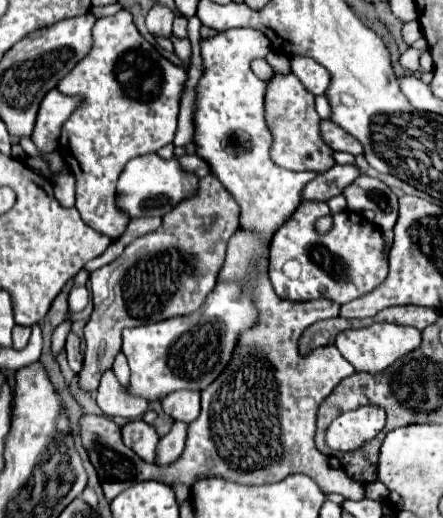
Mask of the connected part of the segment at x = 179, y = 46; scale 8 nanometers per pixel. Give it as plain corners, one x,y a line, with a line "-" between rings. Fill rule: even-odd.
172,34
172,44
174,44
174,52
176,52
176,56
184,62
184,66
188,66
190,64
190,42
186,40
186,38
174,38
174,34

